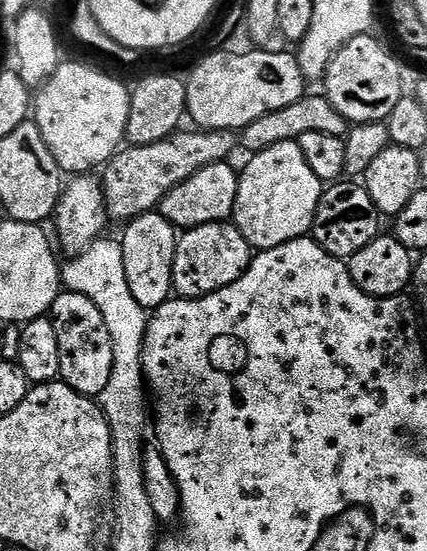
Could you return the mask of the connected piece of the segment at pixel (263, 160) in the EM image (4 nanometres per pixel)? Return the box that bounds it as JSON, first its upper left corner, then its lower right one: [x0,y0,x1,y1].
[233,140,324,250]

